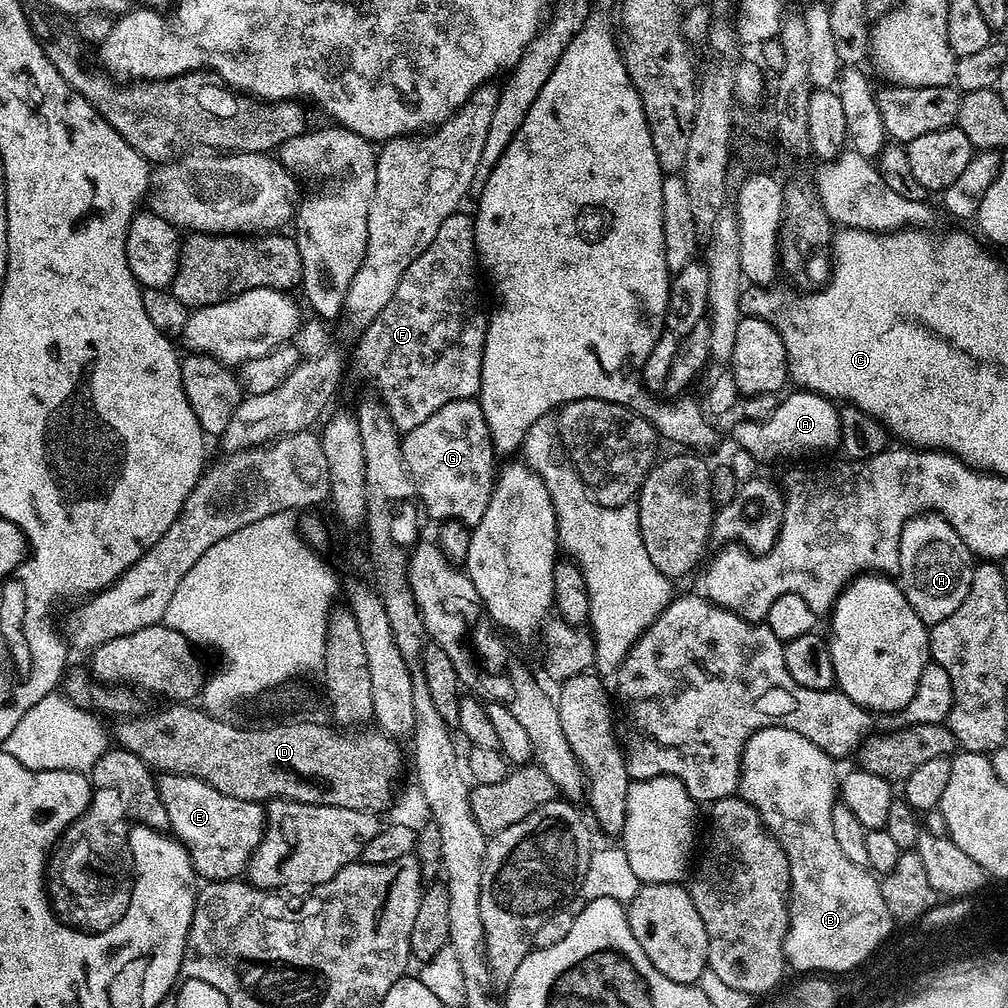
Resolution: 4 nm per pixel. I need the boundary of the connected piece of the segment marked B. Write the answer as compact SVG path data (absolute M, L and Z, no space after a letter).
M766 726L762 730L758 730L746 742L744 753L742 754L742 762L740 763L740 787L738 794L746 802L750 802L750 806L754 806L758 810L758 814L764 819L764 824L769 828L776 837L776 841L784 848L784 853L788 856L790 862L790 878L792 879L792 890L788 901L788 933L784 939L784 958L789 965L792 964L797 968L800 974L842 974L851 964L856 964L857 960L864 957L865 953L872 949L873 946L880 946L885 943L894 929L894 921L890 910L886 910L886 902L882 898L882 890L880 889L880 880L867 867L856 865L846 855L842 854L842 849L838 846L837 839L834 838L833 823L831 821L831 811L838 802L838 775L836 776L837 761L831 756L827 756L818 746L814 746L814 742L810 742L810 738L804 738L802 734L798 734L798 730L790 730L782 726Z

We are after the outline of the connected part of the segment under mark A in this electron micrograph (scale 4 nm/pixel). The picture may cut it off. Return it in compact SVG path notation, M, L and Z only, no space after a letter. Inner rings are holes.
M803 390L783 397L774 414L764 420L741 419L732 434L739 449L748 452L757 462L774 462L798 458L830 448L840 443L840 413L837 405L827 397Z

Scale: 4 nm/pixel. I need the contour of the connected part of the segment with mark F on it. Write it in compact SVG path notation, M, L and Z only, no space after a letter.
M458 210L450 218L446 218L446 222L442 222L442 226L438 226L438 234L434 234L434 242L430 242L427 250L418 258L414 258L414 262L410 262L406 274L402 274L402 282L398 282L398 290L394 290L394 298L390 298L390 302L386 302L386 307L382 310L382 314L378 314L378 318L374 318L374 322L370 322L367 330L360 333L358 337L360 345L356 348L356 356L360 359L361 366L368 368L369 378L376 383L376 388L380 391L377 392L379 399L383 400L387 406L394 426L402 434L414 430L414 426L422 426L422 422L426 422L426 418L430 418L430 414L442 410L442 406L446 406L450 401L471 400L480 391L482 354L484 353L484 343L486 342L488 316L486 312L480 309L480 292L476 289L476 268L478 272L476 225L469 213L467 216L464 210Z

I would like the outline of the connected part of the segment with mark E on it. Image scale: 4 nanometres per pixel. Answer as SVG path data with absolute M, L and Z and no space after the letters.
M165 772L159 777L162 806L170 818L170 832L192 860L192 870L205 881L235 880L245 875L250 858L264 833L263 803L230 798L193 776Z

